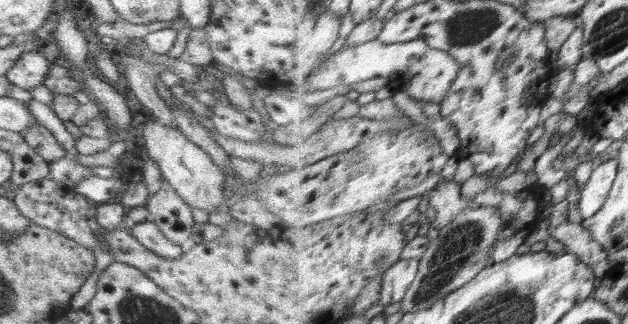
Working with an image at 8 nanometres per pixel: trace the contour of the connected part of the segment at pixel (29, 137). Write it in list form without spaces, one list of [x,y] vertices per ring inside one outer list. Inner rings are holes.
[[[34,123],[32,127],[26,127],[21,136],[30,149],[48,164],[68,153],[59,146],[60,142],[54,138],[54,135],[41,124]]]

